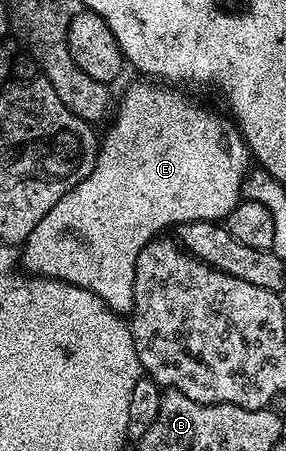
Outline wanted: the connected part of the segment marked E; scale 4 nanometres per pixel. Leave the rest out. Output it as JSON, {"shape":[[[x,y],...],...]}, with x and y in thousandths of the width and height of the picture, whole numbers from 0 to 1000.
{"shape":[[[556,180],[486,182],[500,184],[465,186],[420,220],[413,213],[388,284],[364,299],[357,293],[311,392],[227,428],[227,437],[129,490],[129,508],[101,517],[73,548],[77,590],[94,590],[112,612],[210,619],[311,641],[311,650],[367,667],[381,687],[420,694],[455,692],[465,676],[465,605],[500,545],[566,523],[580,503],[675,490],[790,488],[797,472],[843,448],[850,404],[871,386],[864,368],[885,361],[850,299],[790,253],[762,255],[664,228],[626,204],[636,200],[608,191]]]}

